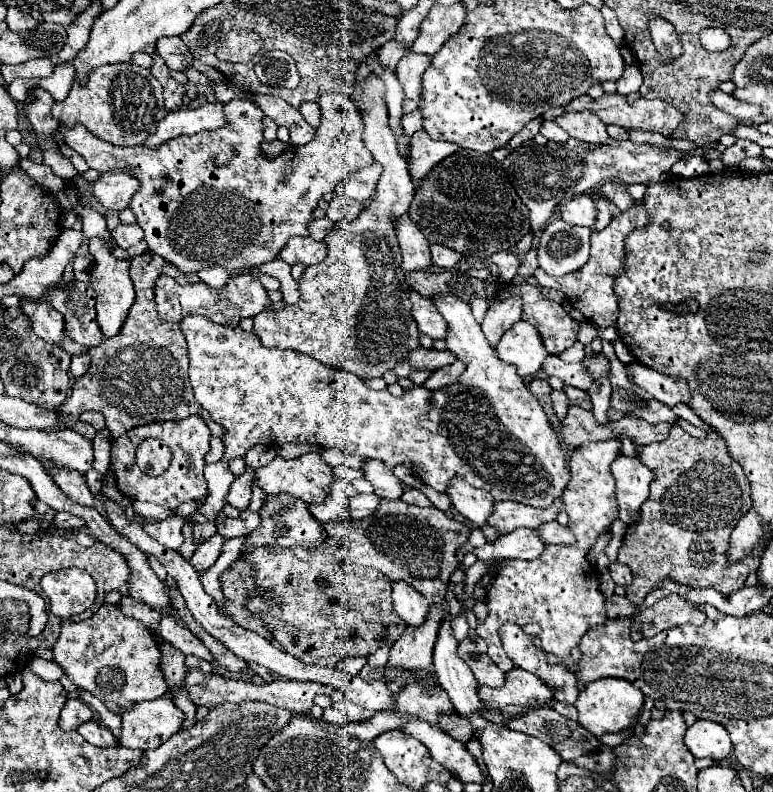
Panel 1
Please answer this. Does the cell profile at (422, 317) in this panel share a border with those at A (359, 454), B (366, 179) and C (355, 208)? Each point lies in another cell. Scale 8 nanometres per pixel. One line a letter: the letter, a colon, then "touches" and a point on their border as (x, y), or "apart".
A: touches (443, 317)
B: apart
C: apart

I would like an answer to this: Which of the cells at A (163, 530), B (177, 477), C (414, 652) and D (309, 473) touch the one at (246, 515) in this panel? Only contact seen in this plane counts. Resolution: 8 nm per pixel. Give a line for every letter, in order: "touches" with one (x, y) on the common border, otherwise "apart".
A: apart
B: apart
C: apart
D: touches (261, 488)

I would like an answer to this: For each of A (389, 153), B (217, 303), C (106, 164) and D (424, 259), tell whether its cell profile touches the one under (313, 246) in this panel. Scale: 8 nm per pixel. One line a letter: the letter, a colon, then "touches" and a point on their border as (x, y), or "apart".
A: touches (323, 258)
B: apart
C: touches (289, 240)
D: apart

